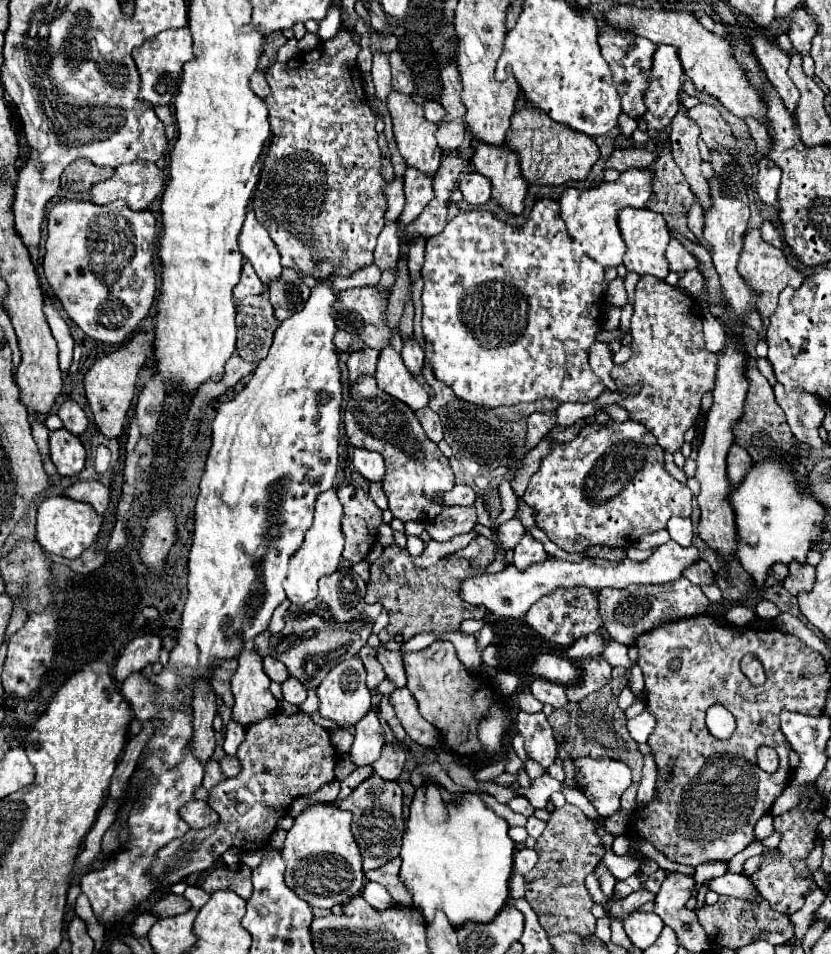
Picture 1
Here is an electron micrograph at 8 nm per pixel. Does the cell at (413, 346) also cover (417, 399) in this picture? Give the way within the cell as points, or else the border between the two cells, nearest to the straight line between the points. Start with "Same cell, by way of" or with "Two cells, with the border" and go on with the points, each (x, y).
Two cells, with the border (400, 353), (403, 362), (405, 363), (405, 366), (412, 372), (412, 375), (414, 375)

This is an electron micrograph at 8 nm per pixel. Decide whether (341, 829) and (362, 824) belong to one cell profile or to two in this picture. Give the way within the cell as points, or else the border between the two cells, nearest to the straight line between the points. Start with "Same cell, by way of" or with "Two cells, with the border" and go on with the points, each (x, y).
Two cells, with the border (338, 805), (338, 807), (341, 810), (349, 811), (352, 814), (351, 830), (362, 856), (362, 869), (364, 870), (364, 872)

